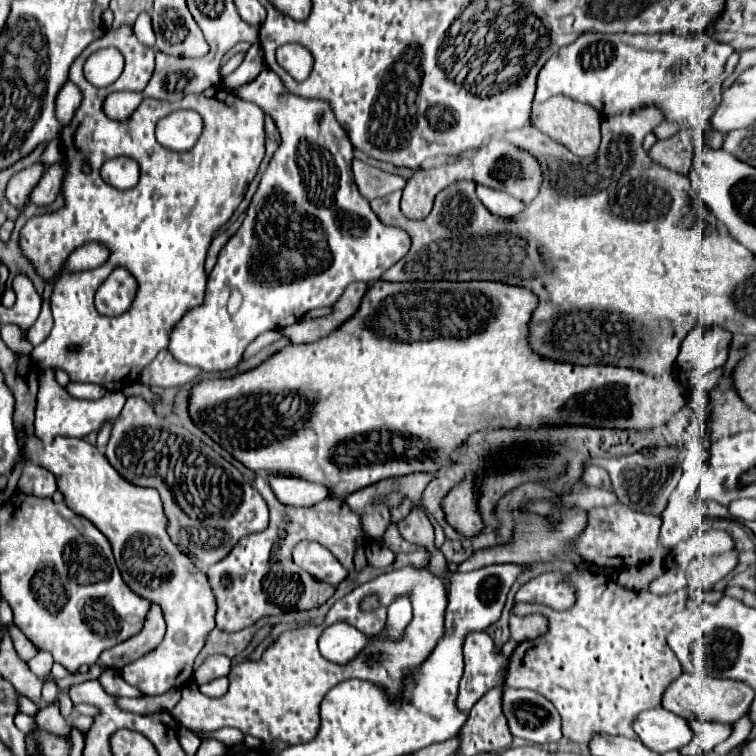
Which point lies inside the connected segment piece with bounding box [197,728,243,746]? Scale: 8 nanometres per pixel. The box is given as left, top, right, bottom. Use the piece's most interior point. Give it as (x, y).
(228, 736)

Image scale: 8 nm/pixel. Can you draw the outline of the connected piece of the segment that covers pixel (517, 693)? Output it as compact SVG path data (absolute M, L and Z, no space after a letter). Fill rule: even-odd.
M505 688L503 712L509 720L513 736L531 740L535 744L557 742L563 738L561 716L543 694L533 690Z

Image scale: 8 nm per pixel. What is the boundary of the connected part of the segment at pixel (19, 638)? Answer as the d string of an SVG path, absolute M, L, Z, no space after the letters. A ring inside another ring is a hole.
M9 626L9 634L11 634L11 640L13 640L15 650L21 656L21 660L31 660L39 652L37 646L17 626Z

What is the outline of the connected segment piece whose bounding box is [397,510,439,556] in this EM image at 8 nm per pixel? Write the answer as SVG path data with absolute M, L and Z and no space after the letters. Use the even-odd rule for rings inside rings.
M413 510L401 524L397 524L397 528L403 538L425 546L431 556L435 556L439 552L439 548L433 542L433 526L421 510Z

